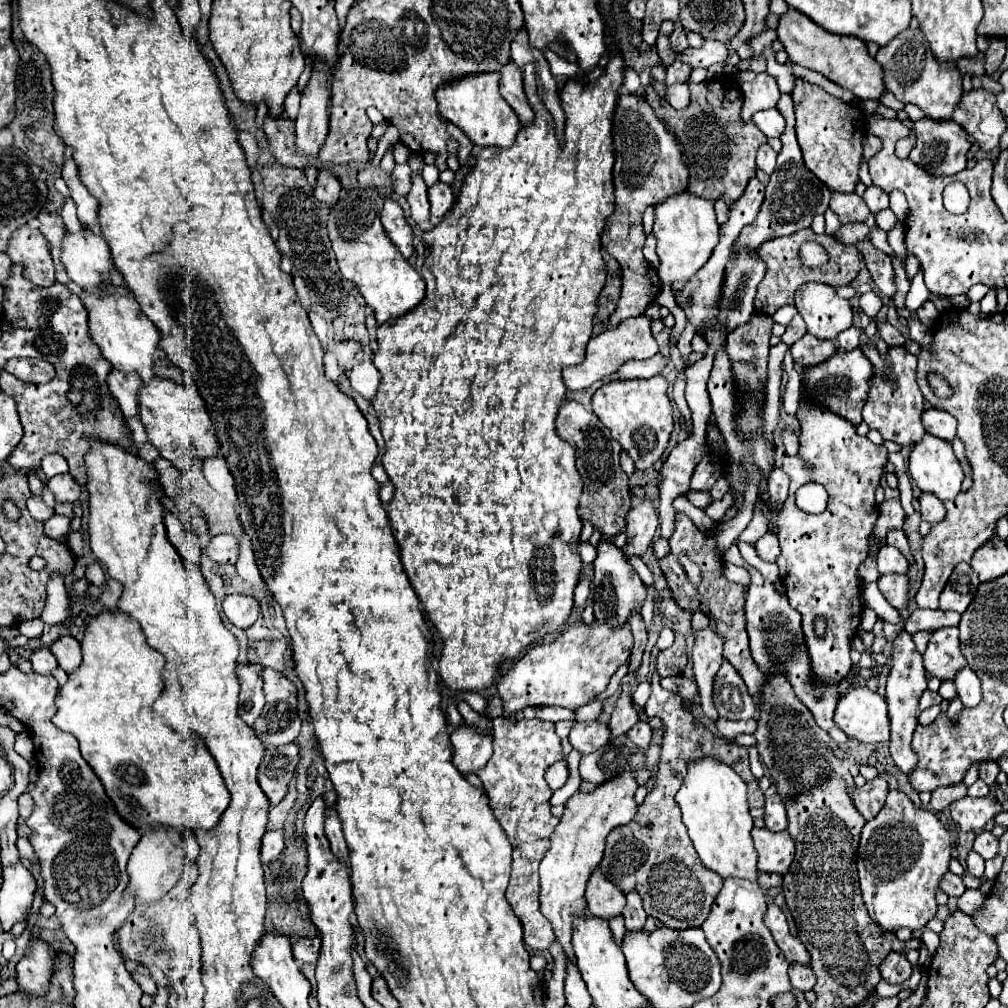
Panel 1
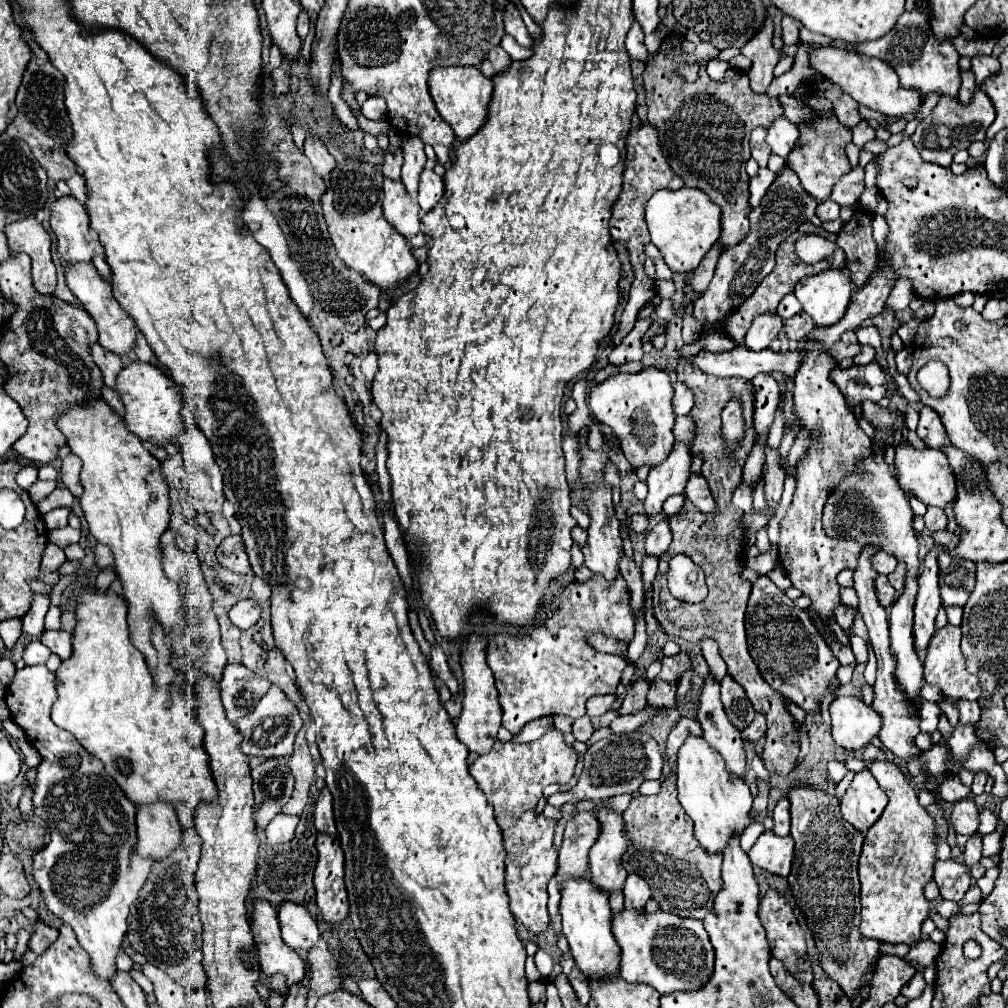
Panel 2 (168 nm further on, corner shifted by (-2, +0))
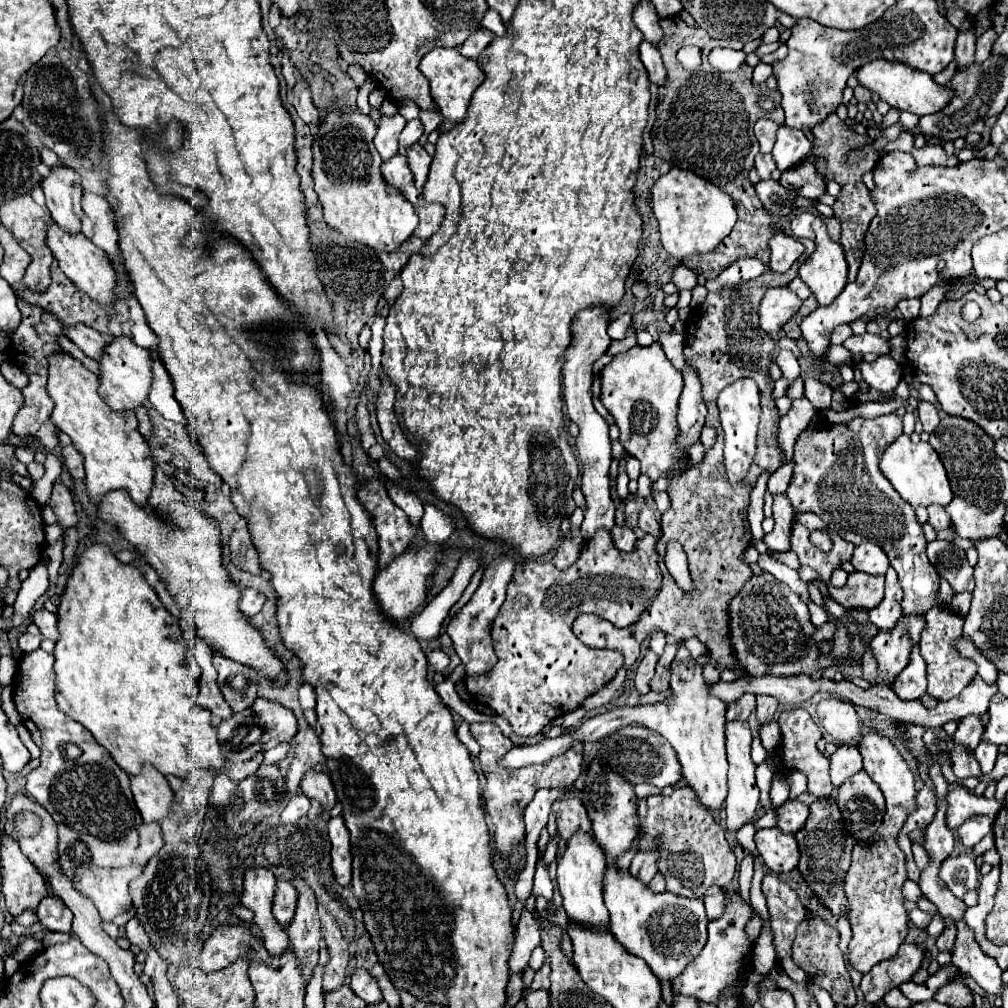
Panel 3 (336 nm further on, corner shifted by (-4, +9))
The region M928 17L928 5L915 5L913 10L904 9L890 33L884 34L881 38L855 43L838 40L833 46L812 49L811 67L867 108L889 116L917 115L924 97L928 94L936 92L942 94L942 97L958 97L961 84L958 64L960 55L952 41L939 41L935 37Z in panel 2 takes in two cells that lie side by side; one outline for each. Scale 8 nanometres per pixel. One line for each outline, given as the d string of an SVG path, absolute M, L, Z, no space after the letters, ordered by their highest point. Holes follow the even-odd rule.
M915 5L913 10L904 9L903 14L890 33L876 40L862 42L835 41L834 48L850 49L864 56L880 58L887 62L899 76L901 87L912 88L923 97L930 93L940 93L942 97L958 97L961 84L959 60L960 55L952 41L939 41L930 27L928 5Z
M834 46L812 49L810 55L811 67L830 82L839 86L843 92L853 97L856 102L889 116L917 115L924 100L919 91L901 87L899 76L895 70L880 58L864 56L855 50L837 49Z

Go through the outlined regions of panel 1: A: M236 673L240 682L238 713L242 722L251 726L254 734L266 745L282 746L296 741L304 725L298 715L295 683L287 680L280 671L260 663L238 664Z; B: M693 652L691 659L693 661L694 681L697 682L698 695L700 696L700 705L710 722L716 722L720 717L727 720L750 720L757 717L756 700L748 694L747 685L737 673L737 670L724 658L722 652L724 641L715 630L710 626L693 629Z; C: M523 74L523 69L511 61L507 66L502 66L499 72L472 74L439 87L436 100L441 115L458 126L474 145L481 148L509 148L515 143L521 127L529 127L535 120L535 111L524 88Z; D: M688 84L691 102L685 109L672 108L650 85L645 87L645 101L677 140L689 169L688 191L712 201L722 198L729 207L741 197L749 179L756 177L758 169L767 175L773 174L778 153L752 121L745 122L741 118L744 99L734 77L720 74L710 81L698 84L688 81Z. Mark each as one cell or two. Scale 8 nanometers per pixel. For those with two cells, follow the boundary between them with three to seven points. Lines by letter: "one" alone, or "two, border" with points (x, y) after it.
A: two, border (263, 666), (260, 676), (263, 682), (262, 690), (265, 702), (260, 715), (252, 726)
B: two, border (723, 656), (713, 679), (711, 691), (711, 701), (719, 717)
C: two, border (498, 72), (500, 76), (500, 94), (516, 113), (518, 120), (523, 125)
D: two, border (766, 143), (756, 151), (755, 165), (757, 169)

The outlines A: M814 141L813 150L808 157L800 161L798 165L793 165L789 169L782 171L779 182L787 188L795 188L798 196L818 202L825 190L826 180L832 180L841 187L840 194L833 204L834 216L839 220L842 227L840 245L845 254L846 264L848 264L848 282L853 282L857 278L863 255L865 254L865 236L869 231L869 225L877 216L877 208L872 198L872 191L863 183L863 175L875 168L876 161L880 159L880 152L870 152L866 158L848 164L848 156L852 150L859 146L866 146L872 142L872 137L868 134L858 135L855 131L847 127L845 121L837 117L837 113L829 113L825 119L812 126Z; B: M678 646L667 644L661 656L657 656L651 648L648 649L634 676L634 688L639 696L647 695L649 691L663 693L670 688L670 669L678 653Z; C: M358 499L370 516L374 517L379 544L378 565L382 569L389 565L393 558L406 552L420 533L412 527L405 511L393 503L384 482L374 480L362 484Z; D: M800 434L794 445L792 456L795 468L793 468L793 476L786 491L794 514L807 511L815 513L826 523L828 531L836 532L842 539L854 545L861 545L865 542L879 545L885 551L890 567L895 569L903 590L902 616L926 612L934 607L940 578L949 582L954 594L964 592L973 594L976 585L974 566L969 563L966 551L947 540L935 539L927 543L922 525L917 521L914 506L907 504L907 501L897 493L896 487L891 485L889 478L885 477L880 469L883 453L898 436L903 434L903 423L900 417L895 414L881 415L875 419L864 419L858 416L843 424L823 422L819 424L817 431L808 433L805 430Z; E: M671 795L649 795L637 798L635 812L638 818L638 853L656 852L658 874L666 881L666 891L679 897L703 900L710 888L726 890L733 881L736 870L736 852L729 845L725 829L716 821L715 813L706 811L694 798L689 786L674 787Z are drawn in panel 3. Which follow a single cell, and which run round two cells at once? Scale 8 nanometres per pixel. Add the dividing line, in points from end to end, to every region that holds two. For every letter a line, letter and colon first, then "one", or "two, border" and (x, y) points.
A: two, border (812, 152), (815, 157), (817, 170), (826, 179)
B: two, border (659, 656), (654, 674), (649, 681), (649, 688), (651, 690)
C: one
D: two, border (927, 543), (925, 551), (928, 560), (939, 578)
E: one

